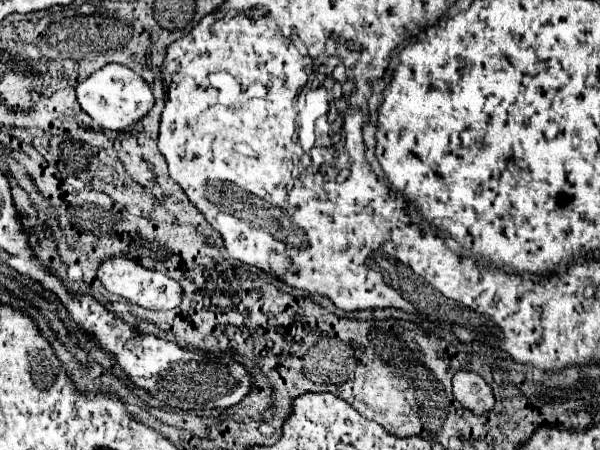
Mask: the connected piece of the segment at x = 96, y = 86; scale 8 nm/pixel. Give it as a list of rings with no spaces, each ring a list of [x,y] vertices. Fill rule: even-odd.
[[[106,64],[104,68],[90,74],[86,80],[78,84],[76,96],[82,110],[106,130],[126,130],[134,122],[142,120],[154,106],[150,86],[136,72],[122,64]]]

